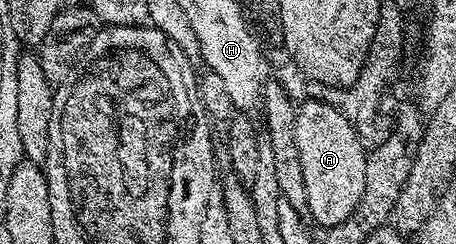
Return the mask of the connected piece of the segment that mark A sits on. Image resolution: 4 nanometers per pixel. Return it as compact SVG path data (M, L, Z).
M303 102L297 106L295 116L295 148L299 148L299 165L303 168L303 188L307 194L304 209L321 228L328 228L343 224L357 210L367 177L367 146L347 116L329 104Z

